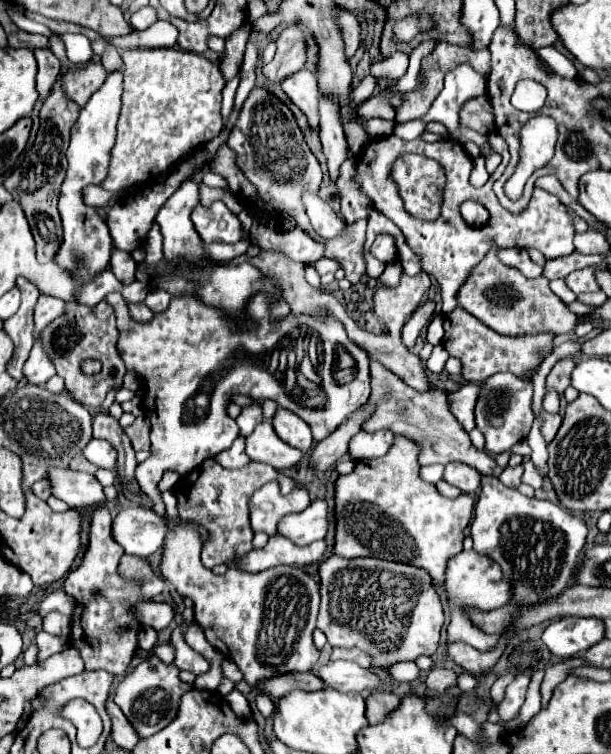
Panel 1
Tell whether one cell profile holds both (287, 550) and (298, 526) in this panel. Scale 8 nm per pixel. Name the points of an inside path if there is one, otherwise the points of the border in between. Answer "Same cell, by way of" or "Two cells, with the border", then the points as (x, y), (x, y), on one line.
Two cells, with the border (278, 536), (286, 537), (288, 540), (294, 541), (295, 545), (300, 546), (310, 545), (311, 543), (314, 543), (318, 540), (325, 540)

